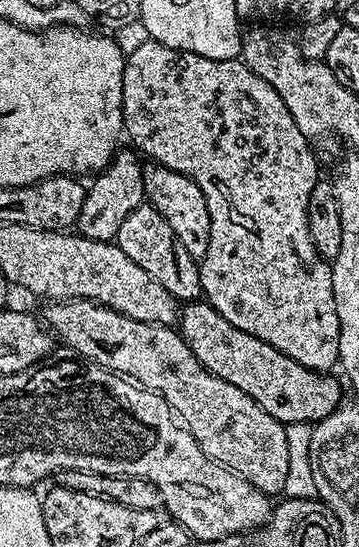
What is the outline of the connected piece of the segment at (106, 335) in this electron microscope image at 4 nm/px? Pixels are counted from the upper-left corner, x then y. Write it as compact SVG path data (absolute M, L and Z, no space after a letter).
M89 299L53 301L48 306L45 315L43 314L44 322L53 323L52 330L61 334L62 341L71 350L78 351L73 353L82 360L98 363L108 371L115 371L126 379L140 383L148 391L159 393L173 409L178 420L189 428L189 432L195 437L203 453L207 453L207 457L211 457L216 463L222 463L267 496L277 497L282 494L288 471L286 424L271 417L271 413L267 413L267 409L247 397L243 389L235 389L231 381L223 381L223 377L215 377L215 373L208 371L199 361L199 357L191 353L191 349L185 344L185 338L173 327L147 325L101 303L92 303Z

